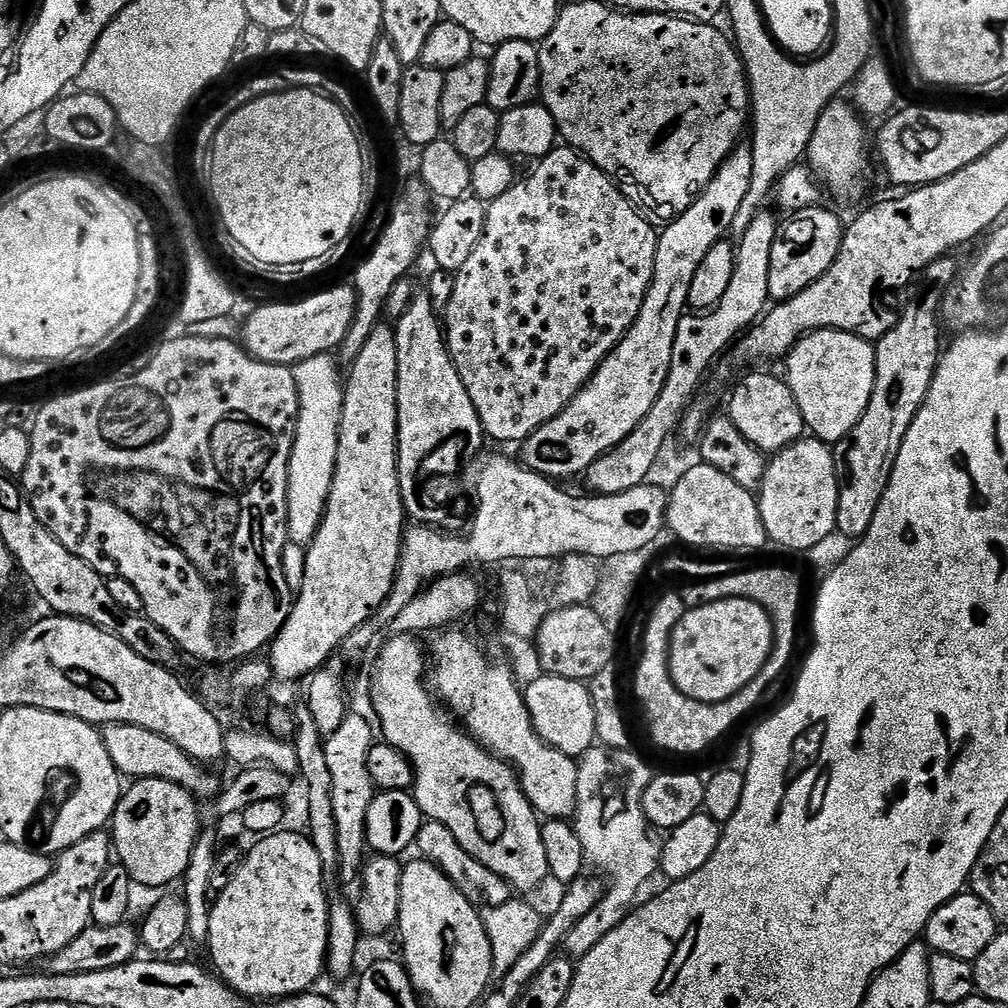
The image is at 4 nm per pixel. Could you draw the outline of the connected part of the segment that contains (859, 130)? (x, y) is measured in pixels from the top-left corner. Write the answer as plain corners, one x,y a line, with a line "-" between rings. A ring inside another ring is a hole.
833,101
819,116
819,120
815,124
814,134
811,135
806,160
827,191
829,189
840,200
856,202
865,196
870,178
870,166
866,156
866,130
858,120
857,111
850,104
848,106
842,101

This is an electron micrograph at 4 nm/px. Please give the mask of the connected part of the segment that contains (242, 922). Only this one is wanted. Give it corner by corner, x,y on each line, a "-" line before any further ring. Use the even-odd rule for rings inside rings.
288,831
273,832
271,836
257,839
256,845
247,849
230,886
218,893
212,904
206,945
206,951
212,955
211,967
229,988
253,1001
267,1002
281,1000
284,996
299,996
315,989
316,979
326,972
330,895
324,889
326,877
322,861
307,835
299,836

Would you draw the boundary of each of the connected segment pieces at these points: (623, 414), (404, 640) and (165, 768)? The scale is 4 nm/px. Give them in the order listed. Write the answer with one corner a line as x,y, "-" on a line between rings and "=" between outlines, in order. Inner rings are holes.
741,142
722,162
722,166
718,166
714,178
710,178
700,197
677,220
671,221
665,227
668,228
665,232
659,233
654,254
654,278
650,282
650,290
646,290
646,298
642,302
642,310
634,326
630,326
627,334
617,342
616,349
605,358
602,366
598,366
588,385
566,405
562,414
546,422
546,426
534,430
534,434
530,434
527,440
523,441
524,467
532,472
539,472
541,476
546,476
553,482
565,482
564,480
570,479
571,476
583,477
595,460
602,458
612,448
618,447
646,418
646,414
650,413
650,408
657,402
667,380
674,349
675,330
678,329
678,322
686,315
686,309
689,307
690,282
694,282
694,274
698,274
698,266
702,266
706,254
710,254
710,250
714,250
719,240
725,239
731,233
734,217
738,214
738,206
742,206
742,198
746,198
746,194
750,191
753,174
751,147
=
389,635
387,639
376,660
376,669
372,672
372,708
376,711
374,720
379,731
384,731
383,739
412,763
414,795
420,811
429,821
446,826
462,850
482,862
486,870
498,874
517,893
528,894
524,892
538,887
544,879
547,881
550,873
546,862
546,846
542,846
542,820
520,787
517,773
500,757
493,756
487,748
477,744
426,687
425,645
423,648
416,641
419,639
415,635
=
109,724
103,729
102,735
106,750
114,766
120,771
121,777
174,782
179,788
184,788
197,798
203,798
203,796
212,798
221,791
222,784
208,773
211,771
205,765
191,760
185,752
178,750
178,746
174,746
174,742
162,738
162,734
142,730
142,726

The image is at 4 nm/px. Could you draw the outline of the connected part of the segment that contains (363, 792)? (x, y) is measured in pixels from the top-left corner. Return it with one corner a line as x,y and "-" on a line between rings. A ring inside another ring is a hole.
350,712
341,724
338,730
325,741
326,754
328,760
328,768
332,775
332,800
334,808
334,816
336,820
337,842
339,850
339,875
341,877
350,877
352,872
356,873
361,869
362,859
359,860
366,852
365,844
365,822
366,814
369,812
370,802
373,800
376,789
373,786
372,779
369,776
369,768
366,766
366,758
369,756
369,750
375,743
376,735
373,723
369,722
360,714

